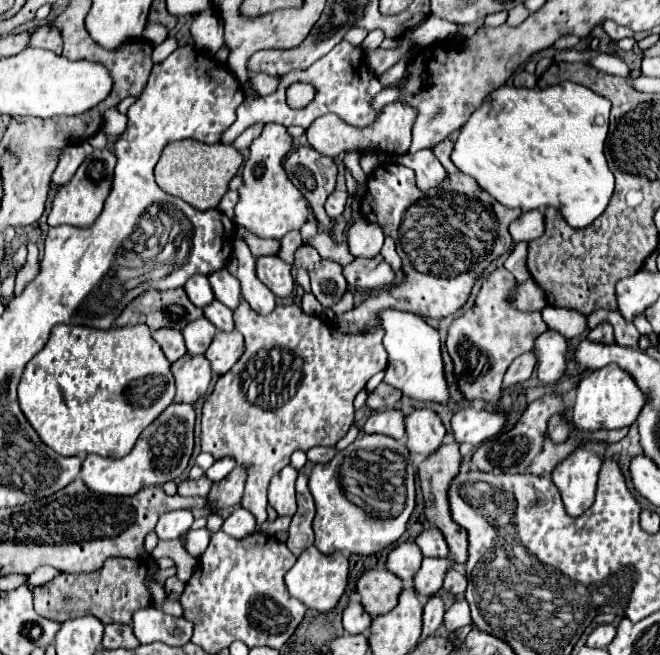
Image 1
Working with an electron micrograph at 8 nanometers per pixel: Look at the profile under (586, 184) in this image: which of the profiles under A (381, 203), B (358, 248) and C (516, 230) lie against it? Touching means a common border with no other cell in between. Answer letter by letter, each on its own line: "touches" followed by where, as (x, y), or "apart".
A: touches (477, 183)
B: apart
C: touches (532, 209)

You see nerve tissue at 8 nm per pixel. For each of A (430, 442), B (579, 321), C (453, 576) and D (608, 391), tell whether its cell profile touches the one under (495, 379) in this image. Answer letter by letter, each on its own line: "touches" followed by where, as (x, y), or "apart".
A: apart
B: touches (543, 319)
C: apart
D: apart

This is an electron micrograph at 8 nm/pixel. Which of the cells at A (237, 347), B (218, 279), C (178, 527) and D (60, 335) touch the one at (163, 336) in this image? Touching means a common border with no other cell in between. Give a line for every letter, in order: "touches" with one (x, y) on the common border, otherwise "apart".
A: apart
B: apart
C: apart
D: touches (160, 347)

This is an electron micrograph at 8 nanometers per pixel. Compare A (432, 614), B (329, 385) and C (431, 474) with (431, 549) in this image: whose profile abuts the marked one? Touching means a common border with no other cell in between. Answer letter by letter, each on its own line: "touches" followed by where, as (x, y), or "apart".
A: apart
B: apart
C: touches (443, 537)

